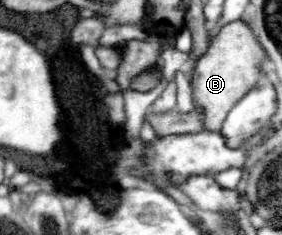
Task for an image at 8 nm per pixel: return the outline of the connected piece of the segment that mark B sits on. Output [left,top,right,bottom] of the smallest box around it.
[193,19,265,131]

